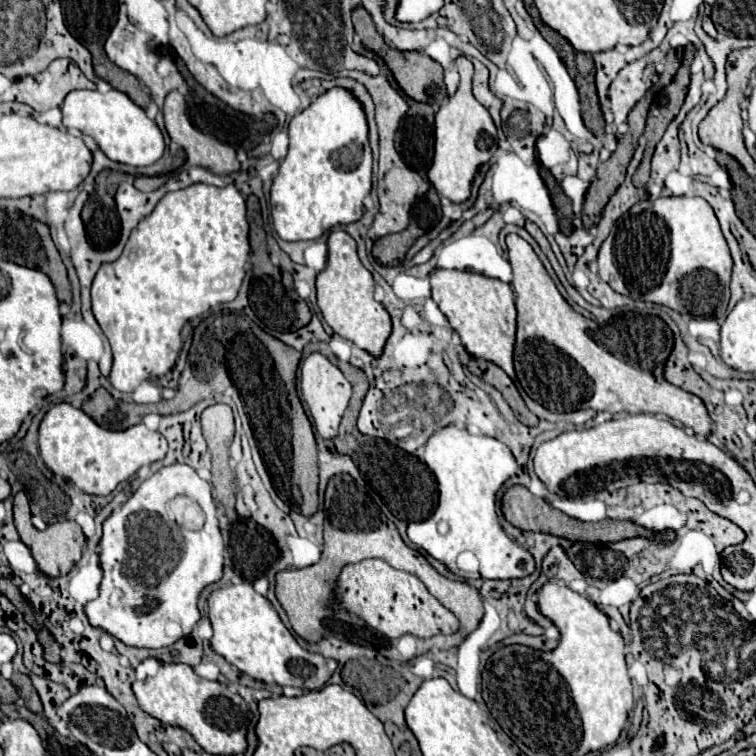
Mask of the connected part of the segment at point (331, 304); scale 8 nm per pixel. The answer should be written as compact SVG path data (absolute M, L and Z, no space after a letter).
M339 230L331 232L327 244L329 244L327 268L317 276L317 304L323 312L323 318L333 328L335 334L351 340L359 348L367 350L371 356L379 358L391 334L391 316L385 310L385 306L375 302L373 298L375 280L357 258L355 240L347 232Z

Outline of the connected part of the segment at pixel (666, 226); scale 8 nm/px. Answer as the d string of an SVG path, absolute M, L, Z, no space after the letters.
M669 196L635 204L603 242L599 266L601 278L633 300L663 304L691 316L725 316L733 258L719 220L703 198Z

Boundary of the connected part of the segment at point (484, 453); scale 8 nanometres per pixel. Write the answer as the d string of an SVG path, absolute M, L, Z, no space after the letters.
M447 426L437 430L425 448L423 464L433 472L437 482L437 506L427 520L407 524L411 542L429 556L443 562L455 576L511 580L535 572L535 560L529 550L519 546L503 526L495 510L499 488L517 472L511 450L491 436L473 436L465 428Z

